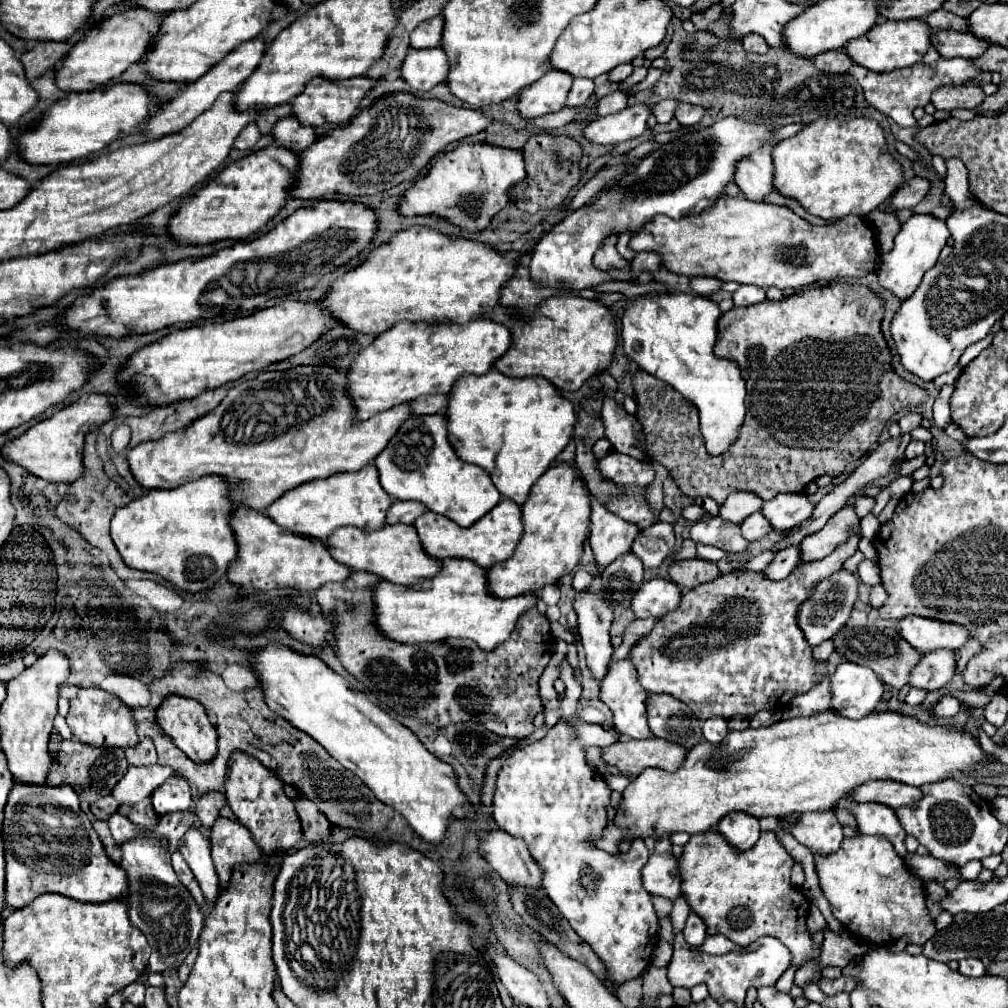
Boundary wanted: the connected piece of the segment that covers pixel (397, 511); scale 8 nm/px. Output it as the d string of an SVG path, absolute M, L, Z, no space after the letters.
M393 500L393 504L387 510L387 524L395 524L395 522L407 522L413 524L415 518L419 514L425 514L427 510L423 510L421 502L399 502Z

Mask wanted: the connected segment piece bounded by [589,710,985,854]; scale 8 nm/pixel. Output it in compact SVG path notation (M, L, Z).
M827 710L827 712L821 712L817 716L811 716L811 718L793 718L793 720L783 720L783 722L777 722L773 726L761 726L761 728L747 728L743 732L729 732L727 738L721 742L721 744L711 744L707 740L699 742L699 746L693 746L689 750L689 754L685 756L685 762L675 770L675 772L665 772L665 770L643 770L637 778L631 780L631 784L625 788L625 792L621 794L623 800L619 802L617 806L617 814L613 820L607 822L603 834L599 838L591 838L591 846L595 848L601 848L609 854L619 854L619 844L623 840L645 840L645 838L657 838L661 840L663 836L669 838L671 834L675 832L687 832L687 834L701 834L701 832L707 832L711 828L717 826L717 822L729 814L729 812L745 812L745 814L751 814L755 818L763 818L763 816L775 816L775 818L781 818L781 816L787 816L787 814L803 814L803 812L815 812L815 810L831 810L839 800L841 796L849 794L853 790L853 786L859 786L863 782L869 782L869 780L897 780L897 782L905 782L905 784L911 784L911 786L921 786L925 782L935 782L935 780L943 780L947 774L951 772L969 772L973 766L981 766L985 762L985 752L981 748L981 744L967 732L963 730L957 730L957 728L945 728L945 726L927 726L915 718L909 718L909 716L901 716L901 714L893 714L893 712L879 712L879 714L869 714L867 718L859 718L859 720L851 720L851 718L843 718L841 714L835 714L833 710Z

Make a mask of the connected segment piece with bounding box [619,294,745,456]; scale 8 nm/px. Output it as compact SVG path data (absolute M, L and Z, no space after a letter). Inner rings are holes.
M659 294L659 296L643 296L623 306L623 314L619 318L619 334L623 340L625 354L637 362L639 368L649 372L651 376L671 384L679 394L691 400L701 418L701 436L707 448L707 454L719 454L719 444L731 444L737 440L739 428L745 420L745 382L739 374L735 362L727 362L723 358L715 358L713 346L717 338L717 320L721 316L719 306L703 296L693 294Z

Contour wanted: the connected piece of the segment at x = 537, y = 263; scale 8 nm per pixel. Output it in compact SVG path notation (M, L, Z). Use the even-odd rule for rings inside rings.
M723 118L719 120L715 126L711 128L703 128L697 132L687 132L683 136L679 136L677 140L671 140L667 144L663 144L657 152L645 156L633 172L625 174L617 184L613 184L613 188L601 192L601 196L593 202L587 204L575 212L571 212L563 222L555 224L537 244L531 262L529 262L529 270L531 270L531 278L539 284L547 284L547 286L557 286L557 284L565 284L571 286L571 292L579 292L585 290L589 286L601 284L601 282L609 282L609 280L627 280L631 276L639 276L643 270L657 274L657 270L661 268L659 254L651 254L651 252L643 252L637 254L635 260L631 262L631 272L601 272L593 266L593 254L595 250L599 250L599 246L603 246L603 240L611 234L621 234L623 230L631 230L631 232L639 232L639 226L643 226L643 222L649 222L655 214L669 214L671 218L681 218L683 214L697 214L707 210L709 206L713 206L717 202L717 198L725 192L725 184L733 180L733 170L735 170L735 162L743 156L749 154L751 150L759 150L765 144L775 144L773 142L773 134L769 126L763 124L753 124L753 122L743 122L737 118Z

